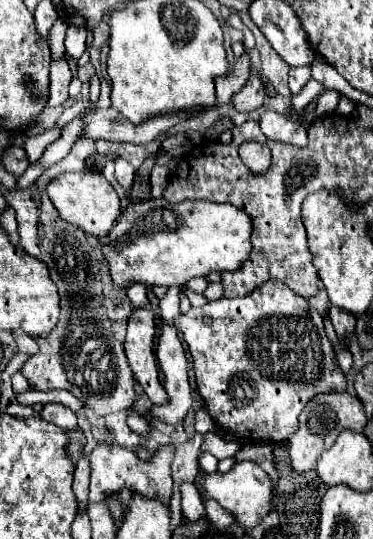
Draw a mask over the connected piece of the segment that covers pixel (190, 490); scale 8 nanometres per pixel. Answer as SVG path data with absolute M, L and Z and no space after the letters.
M185 482L181 485L181 508L182 514L185 518L189 518L191 522L199 520L199 518L205 518L205 508L201 506L201 500L199 500L199 492L195 488L194 484Z

